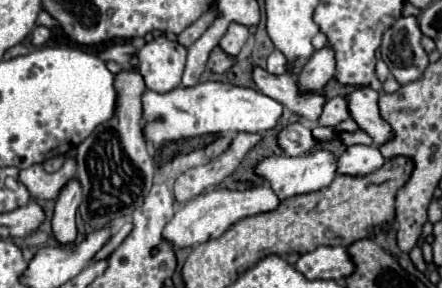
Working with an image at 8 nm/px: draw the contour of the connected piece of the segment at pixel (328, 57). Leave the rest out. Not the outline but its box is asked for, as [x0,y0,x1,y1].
[299,45,335,91]

